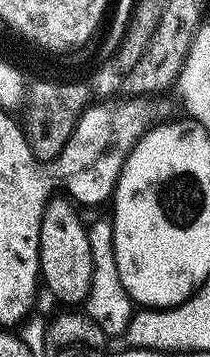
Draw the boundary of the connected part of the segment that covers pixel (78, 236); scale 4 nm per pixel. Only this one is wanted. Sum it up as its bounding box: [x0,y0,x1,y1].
[39,197,93,305]

